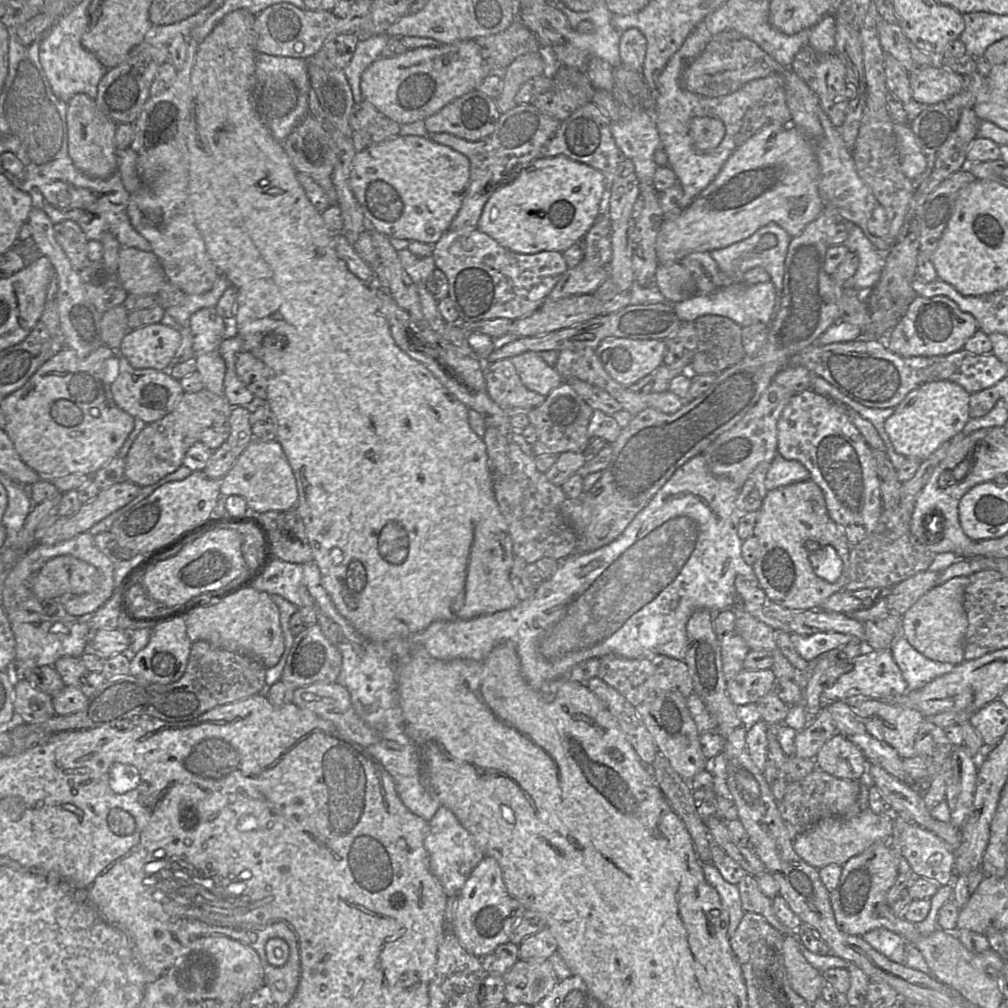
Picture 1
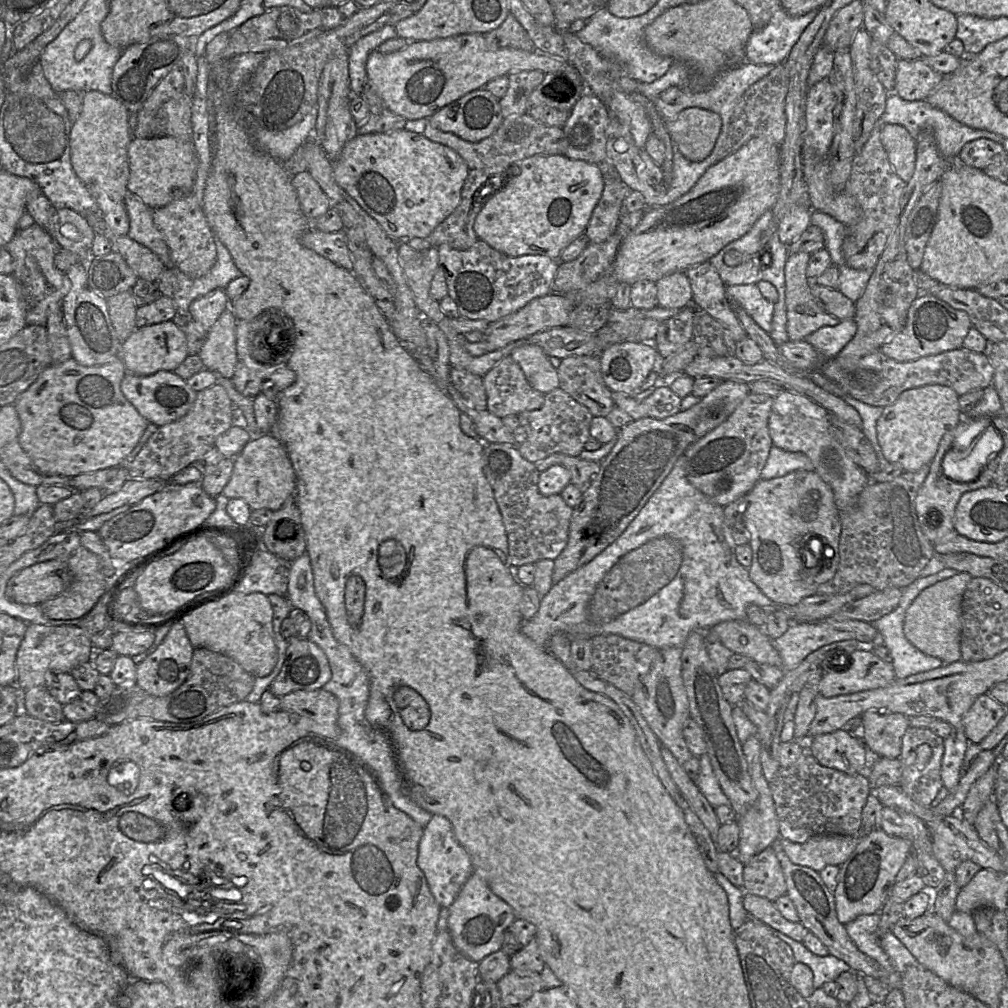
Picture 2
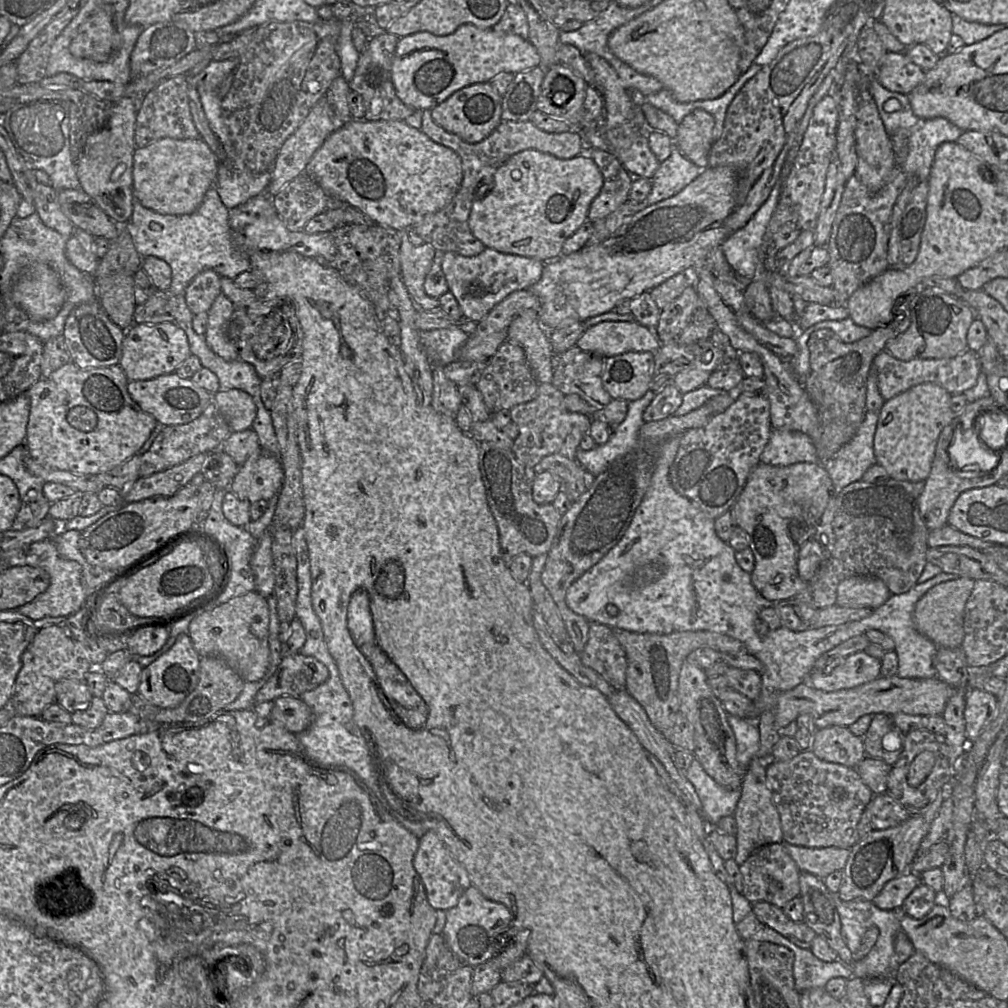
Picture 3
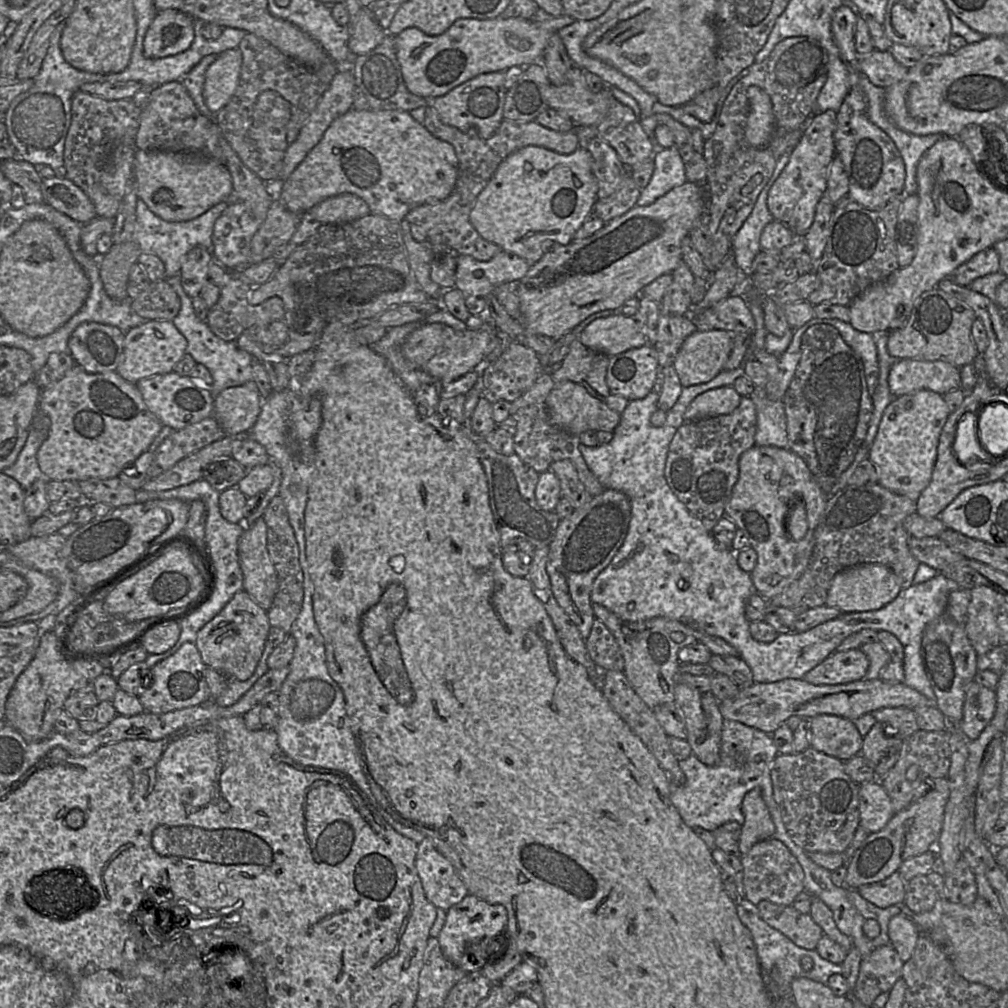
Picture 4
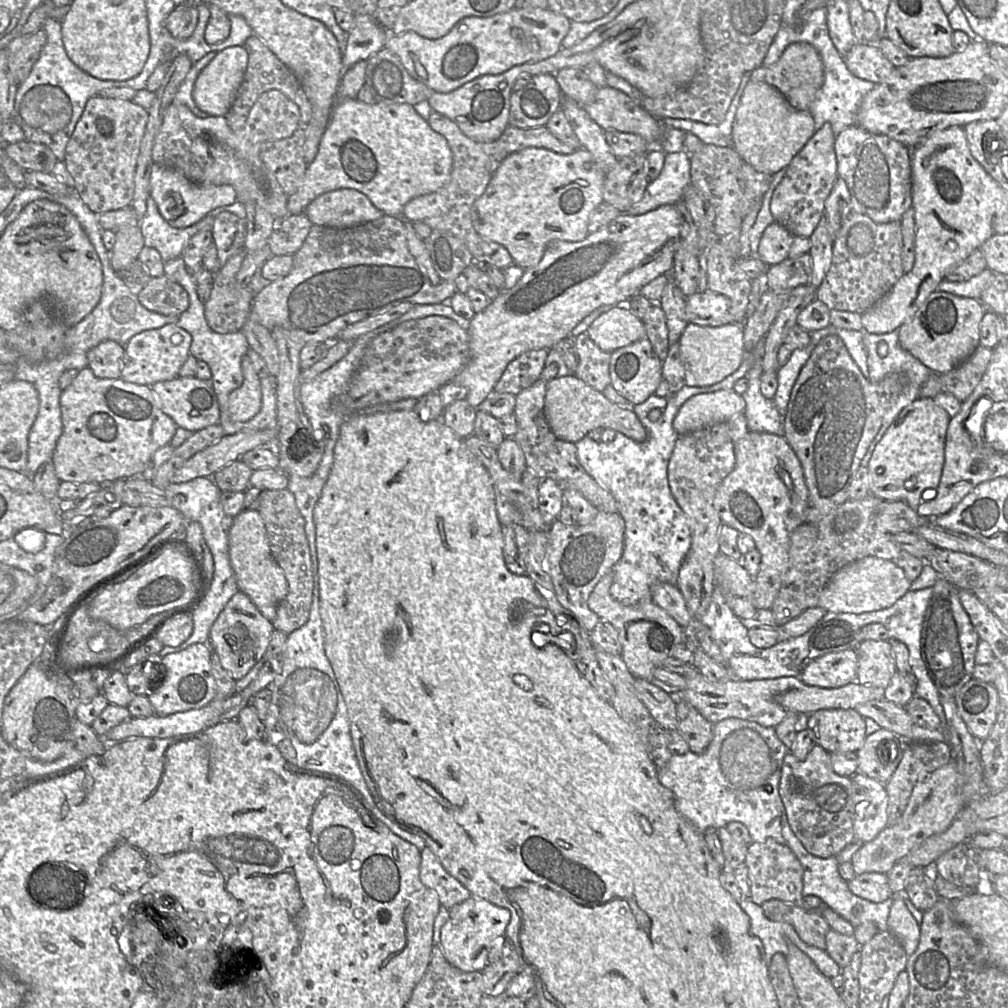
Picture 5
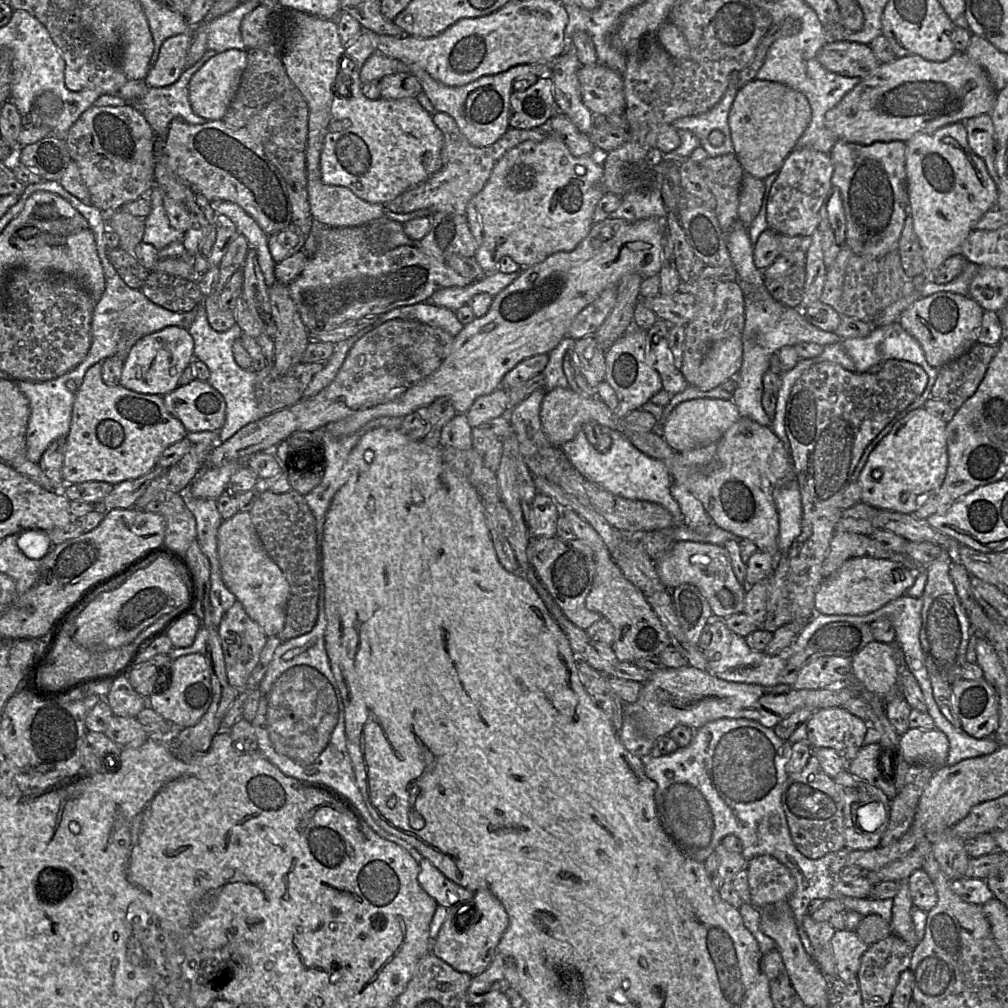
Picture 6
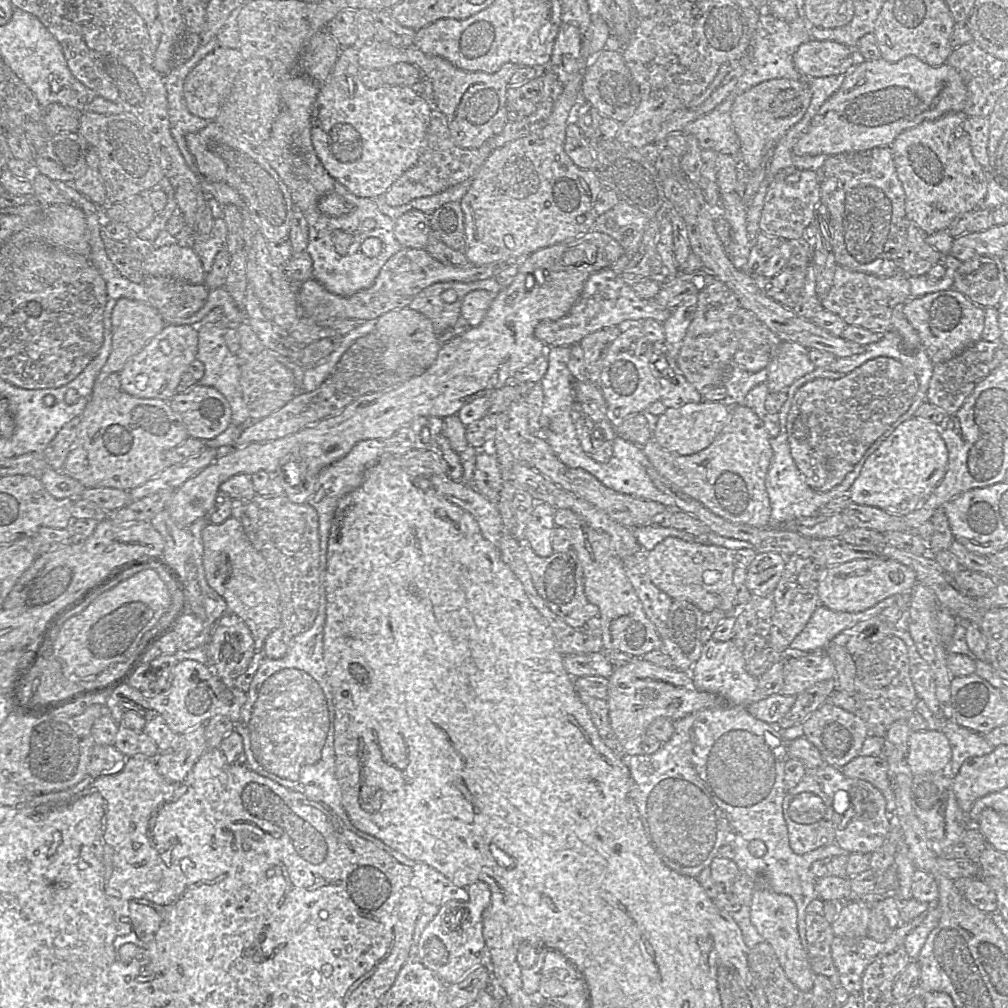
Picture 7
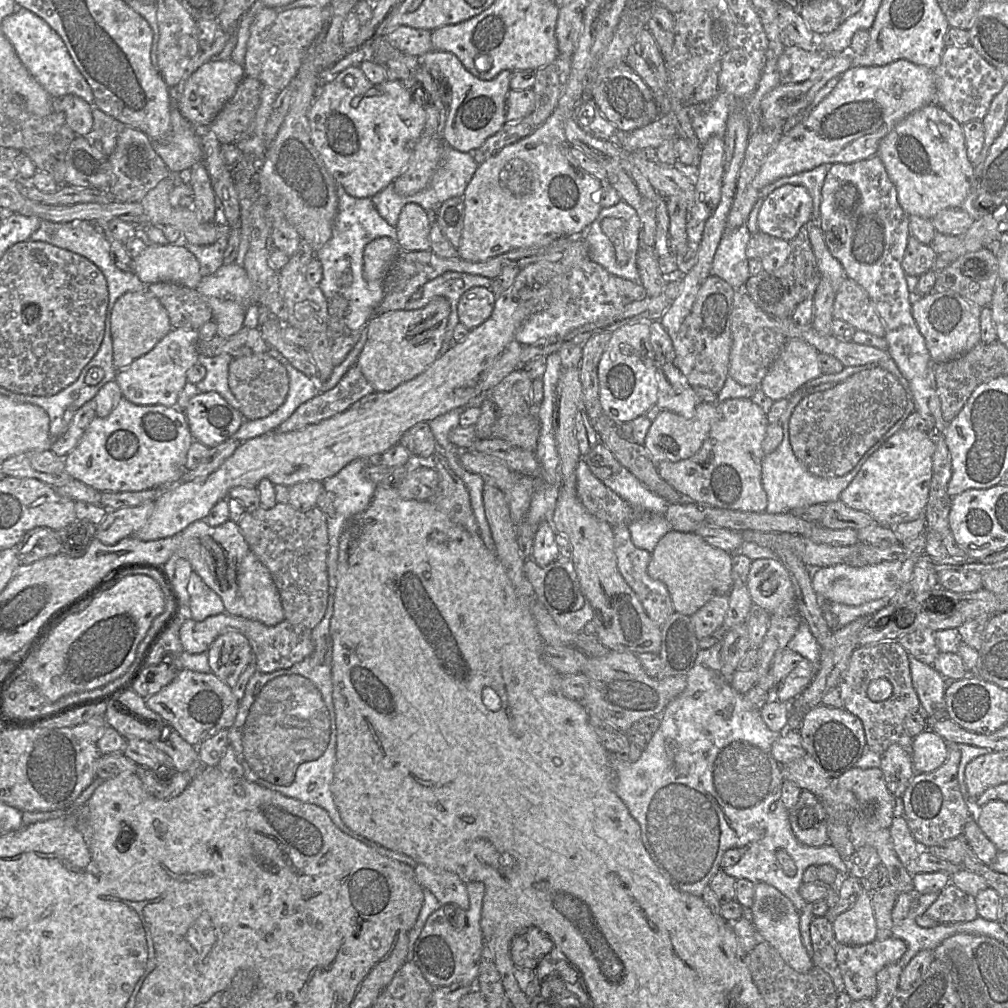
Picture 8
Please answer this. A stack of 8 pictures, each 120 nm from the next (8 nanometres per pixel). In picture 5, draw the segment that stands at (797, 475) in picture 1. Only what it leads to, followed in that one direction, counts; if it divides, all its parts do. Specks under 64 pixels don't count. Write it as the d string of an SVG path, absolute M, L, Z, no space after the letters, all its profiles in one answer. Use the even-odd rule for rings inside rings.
M764 339L759 341L751 355L753 365L745 378L748 388L742 394L746 406L744 415L749 431L766 432L777 436L784 436L784 417L780 415L772 399L765 398L760 391L760 376L762 369Z

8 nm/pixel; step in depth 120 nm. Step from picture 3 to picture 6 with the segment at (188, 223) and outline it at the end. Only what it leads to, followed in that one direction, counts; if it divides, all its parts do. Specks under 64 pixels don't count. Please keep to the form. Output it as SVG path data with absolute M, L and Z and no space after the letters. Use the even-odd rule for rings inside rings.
M157 185L149 192L151 212L145 218L145 231L142 241L153 245L158 251L173 242L181 242L184 233L174 229L167 217L163 206L163 198L166 194Z

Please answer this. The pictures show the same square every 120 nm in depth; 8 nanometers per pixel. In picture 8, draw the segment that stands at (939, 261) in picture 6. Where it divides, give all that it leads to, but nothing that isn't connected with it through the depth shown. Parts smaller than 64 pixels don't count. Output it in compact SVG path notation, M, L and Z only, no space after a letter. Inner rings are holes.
M936 103L901 120L880 142L877 155L897 189L898 202L910 215L932 219L947 208L961 208L974 176L962 125Z

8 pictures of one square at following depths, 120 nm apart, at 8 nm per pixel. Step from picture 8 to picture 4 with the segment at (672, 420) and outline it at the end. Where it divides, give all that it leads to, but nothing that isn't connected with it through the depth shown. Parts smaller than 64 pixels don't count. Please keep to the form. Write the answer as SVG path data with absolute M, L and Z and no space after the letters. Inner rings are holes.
M723 386L698 395L685 412L685 421L732 413L740 404L742 396L733 386Z

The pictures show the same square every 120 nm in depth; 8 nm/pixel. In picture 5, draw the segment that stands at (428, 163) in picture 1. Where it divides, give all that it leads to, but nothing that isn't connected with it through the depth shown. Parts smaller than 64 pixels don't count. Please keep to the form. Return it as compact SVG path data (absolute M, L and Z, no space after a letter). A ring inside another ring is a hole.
M344 98L333 107L314 161L307 165L298 189L288 196L289 214L299 214L318 196L343 188L355 189L366 195L384 214L403 217L405 205L418 196L443 188L450 179L452 152L444 136L434 131L414 106L407 103L366 104L357 98Z

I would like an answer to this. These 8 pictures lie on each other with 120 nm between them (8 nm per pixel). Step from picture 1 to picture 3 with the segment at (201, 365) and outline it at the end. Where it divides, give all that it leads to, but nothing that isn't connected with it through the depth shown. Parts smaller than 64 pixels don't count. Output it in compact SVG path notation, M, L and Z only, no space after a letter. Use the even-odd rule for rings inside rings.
M221 292L207 312L206 342L217 355L226 361L233 361L239 357L237 345L228 335L234 309L234 304Z

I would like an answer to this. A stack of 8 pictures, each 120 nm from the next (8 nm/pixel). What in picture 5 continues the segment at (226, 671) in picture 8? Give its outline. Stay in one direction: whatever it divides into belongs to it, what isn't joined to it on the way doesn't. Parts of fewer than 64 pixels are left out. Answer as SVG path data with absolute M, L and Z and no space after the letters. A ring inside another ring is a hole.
M238 590L213 623L208 644L218 654L222 667L237 681L247 675L264 656L273 631L272 623L260 613L245 593Z

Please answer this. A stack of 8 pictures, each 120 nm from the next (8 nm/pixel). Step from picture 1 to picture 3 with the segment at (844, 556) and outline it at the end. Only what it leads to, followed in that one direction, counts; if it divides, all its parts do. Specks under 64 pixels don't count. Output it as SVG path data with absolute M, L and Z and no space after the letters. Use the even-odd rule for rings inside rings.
M799 462L789 466L758 463L749 473L730 512L736 526L747 534L748 548L754 556L751 584L772 604L789 600L810 585L812 579L803 581L797 571L797 545L801 541L813 537L820 544L824 566L831 558L836 498L837 492L820 462Z

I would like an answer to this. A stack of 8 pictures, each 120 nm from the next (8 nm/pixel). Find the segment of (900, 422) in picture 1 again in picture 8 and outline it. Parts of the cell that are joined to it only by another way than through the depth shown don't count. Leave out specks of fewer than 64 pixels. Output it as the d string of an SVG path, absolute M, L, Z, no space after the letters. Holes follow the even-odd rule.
M901 428L866 460L856 477L840 494L840 500L855 510L870 514L883 527L894 528L923 516L929 498L934 451L935 445L926 432Z

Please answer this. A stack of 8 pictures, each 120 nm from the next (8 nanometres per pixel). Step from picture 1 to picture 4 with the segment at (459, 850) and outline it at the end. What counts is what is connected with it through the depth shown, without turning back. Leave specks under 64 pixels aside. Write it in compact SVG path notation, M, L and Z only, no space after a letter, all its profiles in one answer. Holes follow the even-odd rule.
M425 837L418 844L415 866L427 900L447 911L468 895L468 890L451 862Z

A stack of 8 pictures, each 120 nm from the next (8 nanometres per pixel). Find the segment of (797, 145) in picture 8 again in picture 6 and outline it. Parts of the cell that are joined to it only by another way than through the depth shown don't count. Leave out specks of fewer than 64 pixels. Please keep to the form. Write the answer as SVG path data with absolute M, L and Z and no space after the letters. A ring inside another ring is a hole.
M956 52L952 57L944 62L928 61L919 55L910 55L903 58L897 58L890 63L880 63L872 75L861 79L852 90L845 94L834 108L826 113L825 119L827 128L829 128L839 140L863 145L869 145L874 142L890 141L903 141L906 143L917 134L931 133L948 124L964 122L975 116L991 113L996 104L997 95L998 92L995 90L986 71L979 64L971 60L965 52Z

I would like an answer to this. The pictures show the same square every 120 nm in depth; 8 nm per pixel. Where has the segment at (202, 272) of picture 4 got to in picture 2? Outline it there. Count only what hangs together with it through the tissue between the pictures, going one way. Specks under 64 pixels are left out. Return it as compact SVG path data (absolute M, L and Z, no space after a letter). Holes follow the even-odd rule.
M215 289L190 304L188 317L199 323L207 333L220 313L229 308L229 303L224 289Z

